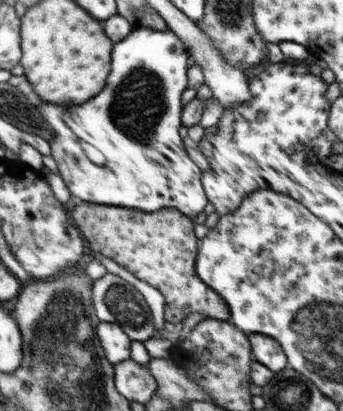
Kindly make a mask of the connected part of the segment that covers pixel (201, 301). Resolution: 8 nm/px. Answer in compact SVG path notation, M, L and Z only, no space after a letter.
M84 202L74 207L71 220L90 241L92 251L114 259L118 265L132 271L136 279L162 293L165 321L179 327L190 313L200 313L205 319L228 321L227 303L198 277L195 270L199 239L194 234L192 218L174 208L142 213L136 209Z

